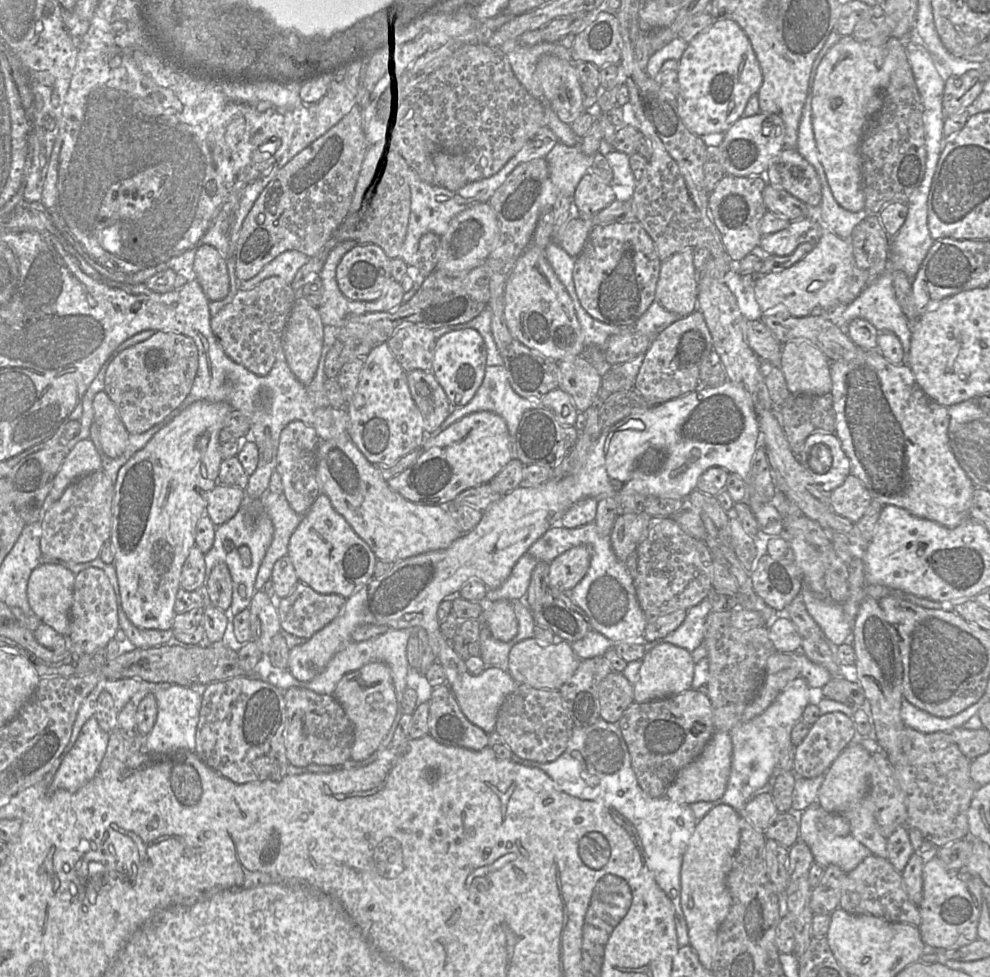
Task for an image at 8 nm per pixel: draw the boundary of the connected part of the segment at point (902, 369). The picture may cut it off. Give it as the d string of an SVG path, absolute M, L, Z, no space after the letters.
M865 351L852 360L830 361L831 397L836 415L835 434L856 476L883 505L903 508L912 515L955 528L970 519L974 484L950 447L948 408L926 395L906 364L894 365L879 351Z

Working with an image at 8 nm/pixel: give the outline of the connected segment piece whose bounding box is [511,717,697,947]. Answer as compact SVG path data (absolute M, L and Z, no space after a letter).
M599 717L592 725L587 727L574 727L565 751L552 762L539 763L513 755L512 758L511 761L514 763L542 770L562 791L571 796L582 800L600 802L615 809L635 827L647 855L648 867L652 870L656 882L666 893L674 906L678 944L680 947L690 945L687 924L680 902L680 872L683 855L695 829L697 820L689 805L678 804L666 797L652 798L643 792L638 785L635 773L631 767L628 748L617 723L609 723Z

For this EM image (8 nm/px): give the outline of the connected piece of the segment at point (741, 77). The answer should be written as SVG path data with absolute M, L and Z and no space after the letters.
M730 19L713 23L687 43L678 60L677 105L685 127L695 135L725 133L742 117L749 98L762 84L760 65L741 27Z

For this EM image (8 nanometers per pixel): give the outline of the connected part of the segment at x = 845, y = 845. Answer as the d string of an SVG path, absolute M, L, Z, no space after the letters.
M818 802L806 808L800 814L798 841L803 841L809 846L814 863L824 868L836 865L848 873L872 853L852 834L846 836L824 835L818 828L818 821L827 813Z

